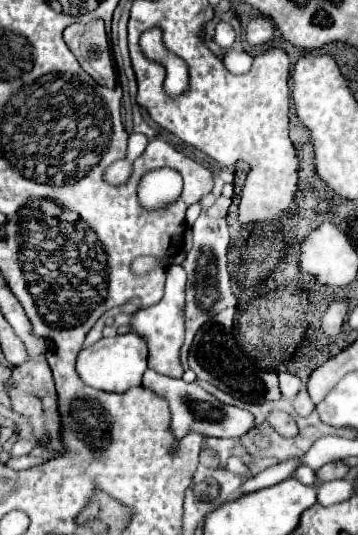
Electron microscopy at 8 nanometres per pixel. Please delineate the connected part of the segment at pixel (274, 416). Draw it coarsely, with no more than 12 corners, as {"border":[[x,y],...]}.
{"border":[[271,412],[267,422],[283,438],[299,432],[289,414]]}

